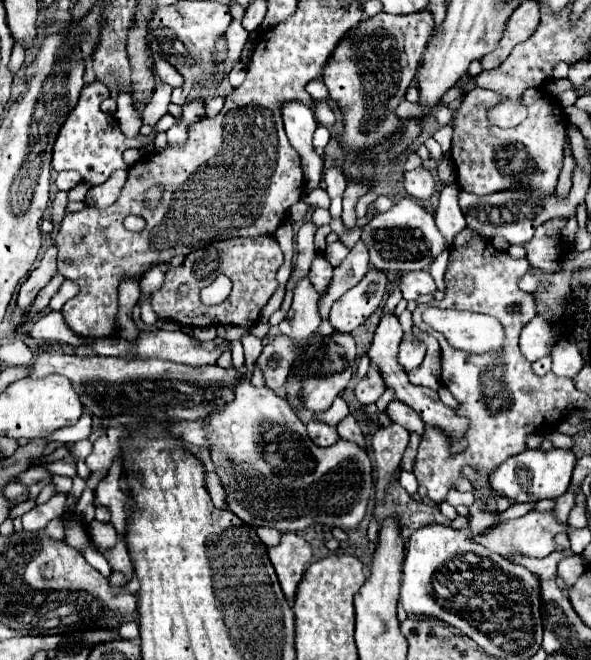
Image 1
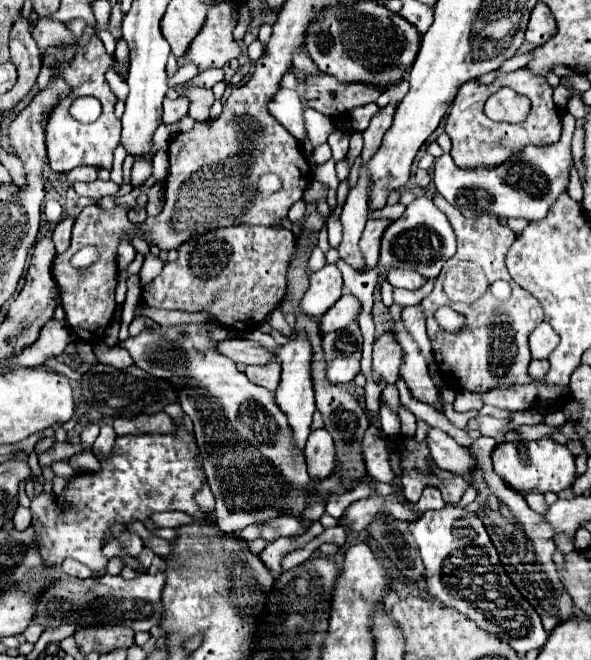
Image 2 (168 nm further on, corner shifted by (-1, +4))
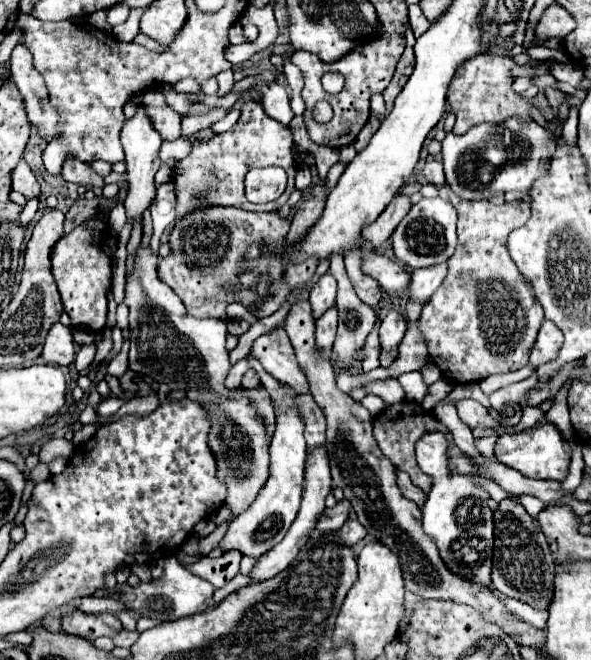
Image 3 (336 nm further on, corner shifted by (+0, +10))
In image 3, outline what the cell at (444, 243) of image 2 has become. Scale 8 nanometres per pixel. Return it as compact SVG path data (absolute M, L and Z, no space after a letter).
M440 197L420 199L416 205L412 205L410 213L400 221L400 225L392 233L394 255L412 269L432 267L436 263L448 261L448 257L456 249L456 219L458 213L452 203Z

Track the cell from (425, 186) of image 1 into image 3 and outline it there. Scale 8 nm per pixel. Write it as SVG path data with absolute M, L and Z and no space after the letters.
M430 161L430 163L426 163L424 165L424 169L422 169L422 175L424 175L424 179L428 181L428 183L432 183L432 185L444 185L446 183L446 177L444 177L444 169L442 169L442 163L440 161Z

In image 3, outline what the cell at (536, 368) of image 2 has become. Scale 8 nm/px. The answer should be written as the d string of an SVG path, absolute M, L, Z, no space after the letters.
M526 365L526 367L522 367L522 369L514 371L514 373L491 375L481 380L479 386L484 394L490 395L496 390L512 385L512 383L516 383L516 381L526 379L530 373L532 373L532 367Z

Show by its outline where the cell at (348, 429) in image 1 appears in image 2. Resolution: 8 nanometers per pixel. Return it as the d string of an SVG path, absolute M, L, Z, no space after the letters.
M371 423L369 429L365 431L365 435L361 439L361 447L363 447L363 459L365 459L367 475L375 481L391 483L395 473L391 471L391 465L389 465L385 439L381 439L379 427L375 423Z

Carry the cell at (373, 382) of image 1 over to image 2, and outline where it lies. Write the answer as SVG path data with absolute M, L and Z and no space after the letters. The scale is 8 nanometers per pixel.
M391 333L379 337L373 345L373 371L377 375L377 383L393 385L399 375L401 365L401 347L397 345Z

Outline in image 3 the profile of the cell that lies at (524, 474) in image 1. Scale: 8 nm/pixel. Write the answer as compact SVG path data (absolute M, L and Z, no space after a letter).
M538 423L522 433L514 435L502 435L496 441L496 457L520 471L524 477L530 479L554 479L554 481L564 481L568 475L568 465L570 465L570 445L562 437L562 433L552 425L552 423Z

